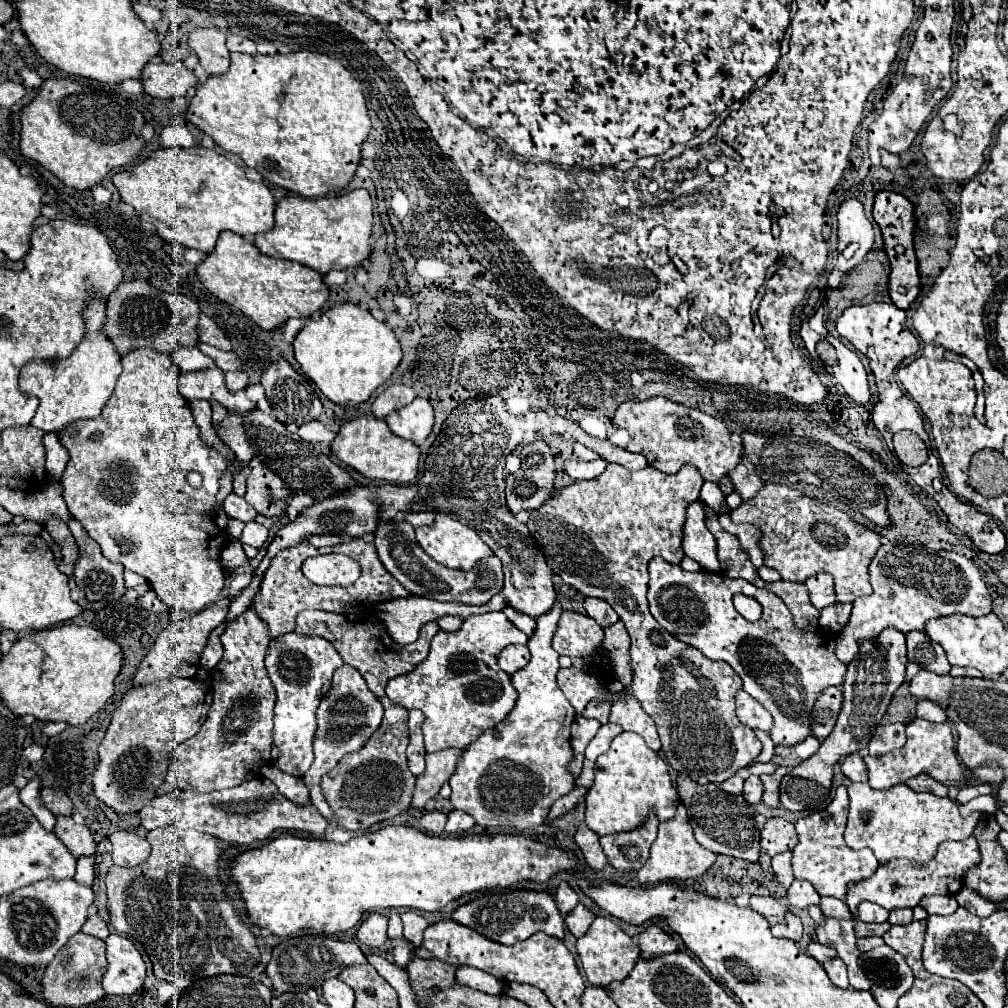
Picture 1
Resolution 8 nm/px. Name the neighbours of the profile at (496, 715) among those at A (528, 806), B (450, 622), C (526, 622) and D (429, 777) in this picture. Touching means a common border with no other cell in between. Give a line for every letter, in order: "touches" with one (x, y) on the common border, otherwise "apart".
A: touches (502, 720)
B: touches (453, 630)
C: touches (515, 625)
D: touches (443, 749)

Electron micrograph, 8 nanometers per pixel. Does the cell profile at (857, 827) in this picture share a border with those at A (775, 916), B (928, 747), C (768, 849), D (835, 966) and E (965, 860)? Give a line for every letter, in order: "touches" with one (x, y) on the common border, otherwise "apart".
A: apart
B: touches (886, 788)
C: apart
D: apart
E: touches (931, 857)

